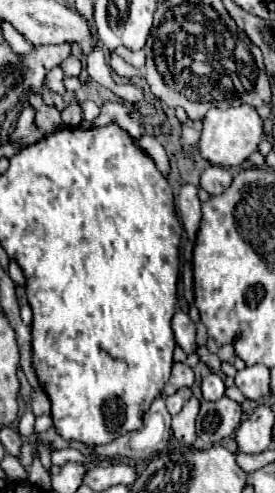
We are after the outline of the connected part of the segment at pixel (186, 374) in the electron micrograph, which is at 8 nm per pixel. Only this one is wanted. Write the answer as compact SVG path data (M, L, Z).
M173 363L173 371L171 371L171 377L169 377L163 393L173 395L181 387L191 387L193 381L195 381L195 373L187 363Z

